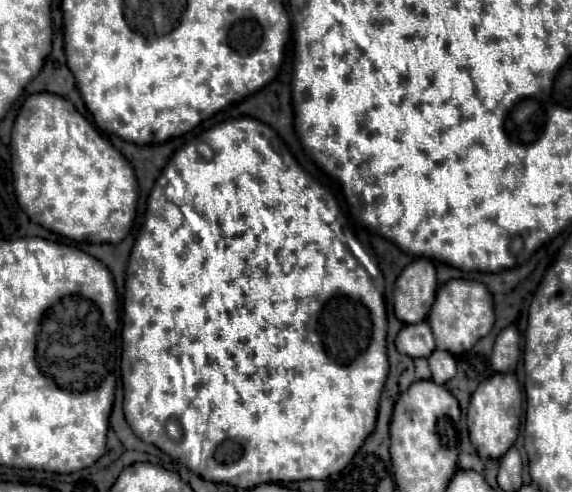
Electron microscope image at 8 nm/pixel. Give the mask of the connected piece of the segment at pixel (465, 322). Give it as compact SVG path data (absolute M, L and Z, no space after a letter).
M451 279L437 291L437 299L431 307L427 321L433 329L437 349L449 351L453 355L461 355L461 353L469 351L481 337L485 337L491 331L493 321L495 321L491 295L489 295L487 287L479 281Z

